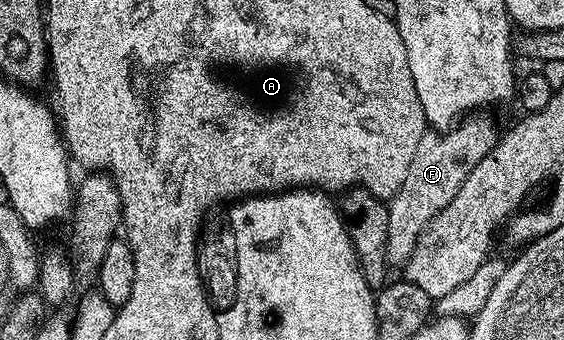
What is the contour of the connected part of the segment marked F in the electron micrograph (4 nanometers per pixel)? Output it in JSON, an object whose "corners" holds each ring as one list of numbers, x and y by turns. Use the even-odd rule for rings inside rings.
{"corners":[[478,113,471,114,449,131,439,133,430,129,420,137,420,145,416,145,416,153,412,153,412,161,408,165,408,173,404,173,400,189,388,200,390,212,386,259,391,266,405,264,420,232,444,205,448,205,448,201,456,195,470,170,498,142,499,132,497,130,494,132,493,125,485,123,480,116]]}

